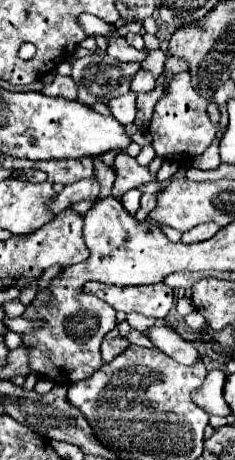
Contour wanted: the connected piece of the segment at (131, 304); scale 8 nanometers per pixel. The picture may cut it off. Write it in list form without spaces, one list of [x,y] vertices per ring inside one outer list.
[[[87,282],[83,290],[105,300],[115,310],[139,312],[155,318],[165,318],[175,304],[173,290],[163,282],[151,286],[111,286],[101,282]]]

